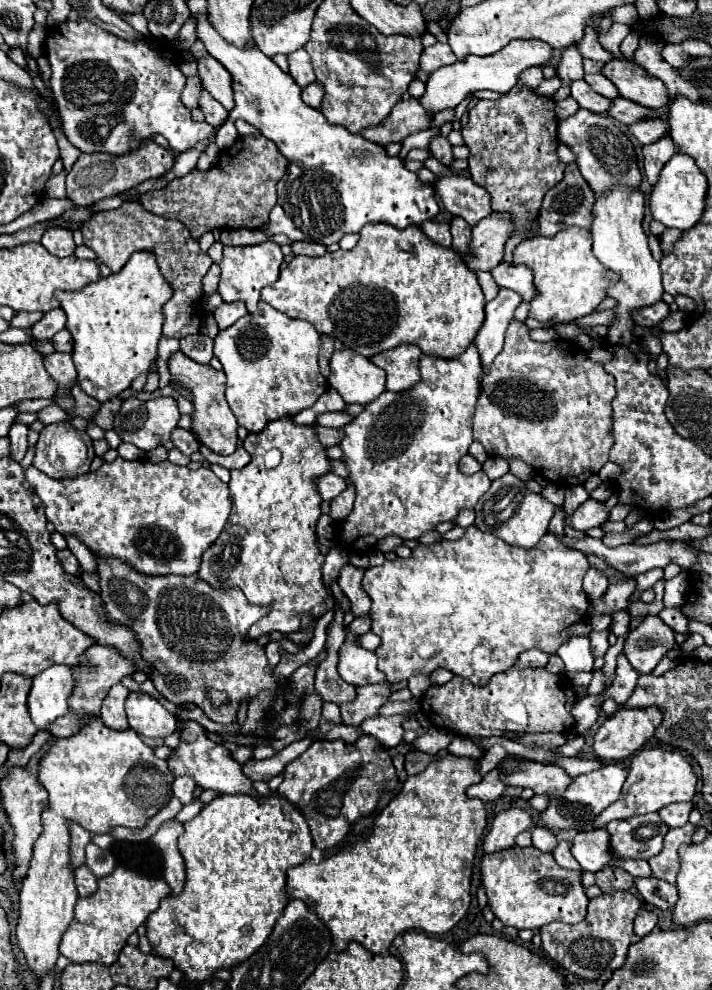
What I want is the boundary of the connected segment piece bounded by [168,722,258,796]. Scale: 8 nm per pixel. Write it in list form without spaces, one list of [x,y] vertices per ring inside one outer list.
[[[188,722],[186,730],[180,736],[180,746],[174,750],[174,756],[168,760],[168,766],[174,776],[190,776],[204,790],[216,790],[220,794],[258,796],[258,792],[252,788],[252,780],[240,770],[240,764],[230,756],[230,752],[222,744],[210,740],[198,722]]]

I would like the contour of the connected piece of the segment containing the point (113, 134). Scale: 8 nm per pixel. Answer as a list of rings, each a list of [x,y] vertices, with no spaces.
[[[86,5],[78,8],[79,22],[62,22],[48,28],[44,42],[44,54],[52,68],[52,92],[66,138],[80,152],[106,152],[112,156],[130,154],[158,134],[164,136],[176,152],[190,150],[206,138],[214,142],[214,128],[208,124],[192,122],[190,110],[186,110],[180,102],[180,92],[186,84],[186,76],[180,72],[176,58],[160,58],[144,42],[124,42],[122,38],[98,30],[96,24],[86,20],[86,8]]]

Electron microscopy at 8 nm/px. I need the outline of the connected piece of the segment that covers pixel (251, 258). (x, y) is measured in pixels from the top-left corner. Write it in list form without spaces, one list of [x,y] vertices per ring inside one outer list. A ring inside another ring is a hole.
[[[264,242],[264,244],[254,244],[254,246],[226,246],[224,258],[220,262],[222,274],[220,274],[220,286],[218,286],[218,292],[224,298],[224,302],[242,300],[248,312],[256,312],[260,290],[278,280],[282,258],[284,254],[276,242]]]

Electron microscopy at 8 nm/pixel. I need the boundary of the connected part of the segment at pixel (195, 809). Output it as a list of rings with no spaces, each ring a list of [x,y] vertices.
[[[194,800],[192,804],[186,804],[180,812],[178,812],[178,816],[176,816],[176,820],[180,820],[180,822],[188,822],[188,820],[192,820],[200,810],[204,808],[204,802],[200,802],[200,800]]]

